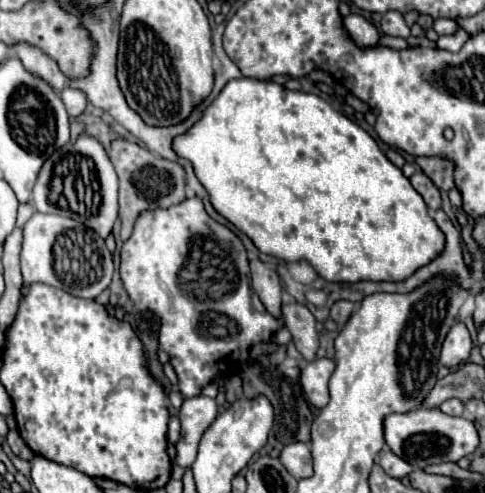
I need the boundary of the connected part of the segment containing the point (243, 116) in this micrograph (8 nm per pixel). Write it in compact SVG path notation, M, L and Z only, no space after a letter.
M235 79L225 85L225 89L219 93L219 97L205 109L203 117L187 131L183 137L175 139L173 143L177 155L189 159L195 167L197 179L203 183L203 187L209 191L211 203L219 215L223 215L229 223L233 223L239 231L243 231L259 251L273 255L277 259L283 259L287 263L295 261L307 261L319 277L325 281L345 281L345 283L357 283L357 281L405 281L409 279L419 267L429 265L433 259L437 259L443 253L445 247L445 233L439 229L439 225L429 217L429 207L423 201L423 197L413 189L411 181L403 175L399 167L395 167L385 153L379 149L375 139L349 121L343 113L335 111L325 99L303 93L303 91L289 91L277 83L257 81L257 79Z

